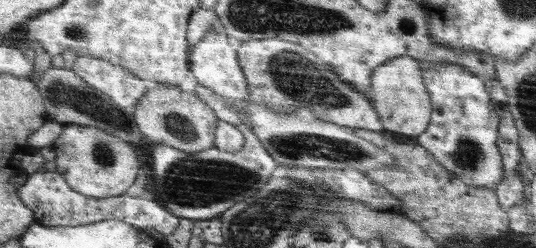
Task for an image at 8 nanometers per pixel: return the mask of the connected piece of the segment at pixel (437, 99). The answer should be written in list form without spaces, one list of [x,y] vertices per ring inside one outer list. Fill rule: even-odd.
[[[454,62],[430,64],[424,74],[426,90],[433,102],[429,127],[415,137],[432,158],[470,186],[495,189],[504,175],[502,156],[496,144],[499,119],[484,81],[468,68]]]

